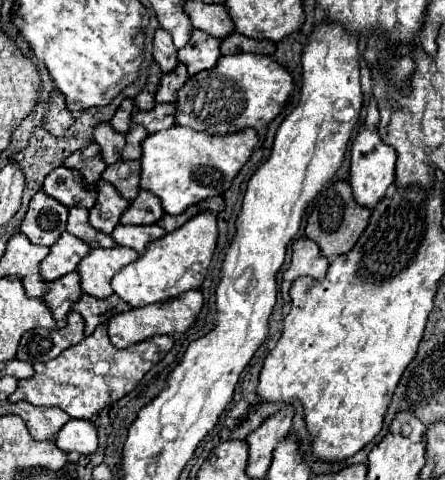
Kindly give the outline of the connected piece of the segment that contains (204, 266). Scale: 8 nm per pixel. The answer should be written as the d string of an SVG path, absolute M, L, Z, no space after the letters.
M210 211L198 213L176 231L150 241L146 251L134 263L122 267L112 279L114 293L130 307L144 307L150 303L174 299L190 289L198 289L208 273L208 265L216 249L216 237L216 215Z

